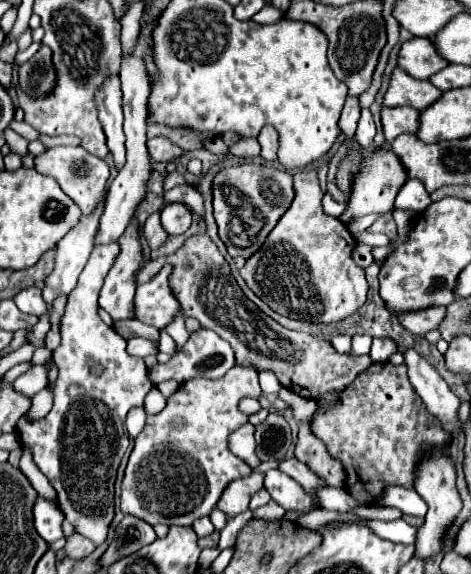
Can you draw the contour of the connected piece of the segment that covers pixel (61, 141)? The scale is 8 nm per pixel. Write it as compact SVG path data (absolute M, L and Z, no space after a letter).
M40 135L40 141L46 145L78 145L78 139L74 135L60 135L60 137Z

